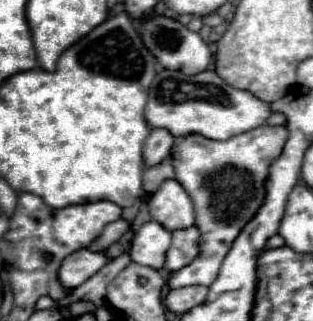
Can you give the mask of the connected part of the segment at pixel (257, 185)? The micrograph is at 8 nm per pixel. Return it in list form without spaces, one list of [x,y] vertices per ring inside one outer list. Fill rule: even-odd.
[[[262,125],[254,131],[234,135],[226,141],[214,141],[206,139],[202,135],[188,135],[182,139],[182,147],[172,151],[174,157],[174,171],[176,181],[184,187],[184,191],[190,195],[196,211],[196,227],[200,231],[200,253],[198,257],[186,265],[184,269],[172,273],[168,287],[178,289],[186,285],[210,285],[222,265],[222,259],[230,251],[234,239],[240,235],[242,227],[258,213],[258,209],[264,203],[266,197],[266,179],[268,179],[268,167],[282,155],[282,147],[288,139],[286,127],[274,127],[274,125]],[[226,167],[234,167],[236,175],[248,173],[252,181],[252,193],[246,193],[246,189],[238,191],[236,183],[230,181],[230,193],[224,191],[224,183],[212,183],[214,177],[220,177]]]

